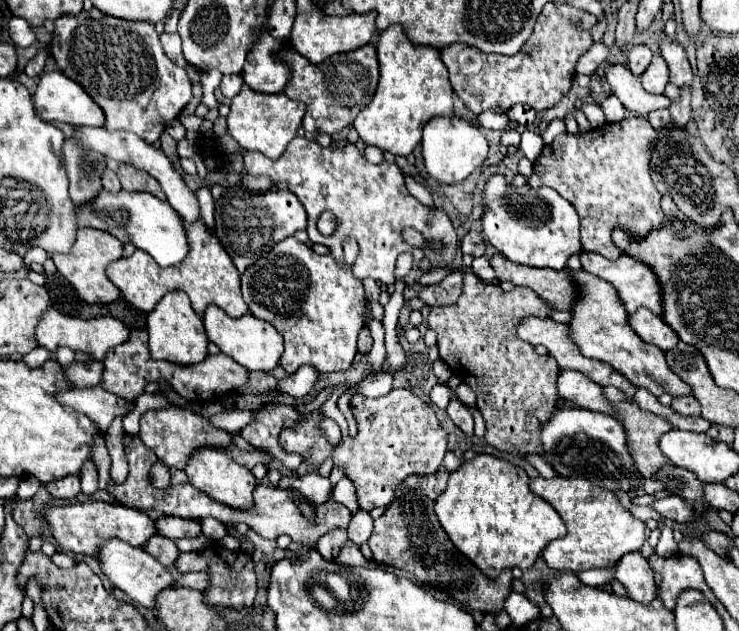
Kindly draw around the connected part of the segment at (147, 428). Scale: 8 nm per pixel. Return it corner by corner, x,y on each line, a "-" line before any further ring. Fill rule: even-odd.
167,407
167,409
153,409
143,413
141,417
141,431
139,439
145,447
149,447
161,463
165,463
169,469
185,469
189,455
197,447
225,447
231,443
231,435
227,431
215,429
209,425
207,419
179,409
179,407

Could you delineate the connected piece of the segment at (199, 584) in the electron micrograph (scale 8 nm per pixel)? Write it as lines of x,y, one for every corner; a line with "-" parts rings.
187,573
187,575
181,575
181,579
175,581
173,587
187,587
187,589
193,587
193,589
201,591
207,587
207,583
209,583
209,579
205,573

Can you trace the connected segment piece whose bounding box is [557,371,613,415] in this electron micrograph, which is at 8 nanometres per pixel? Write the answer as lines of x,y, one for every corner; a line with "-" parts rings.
561,371
557,377
557,393
561,399
571,401
577,407
613,415
613,407
609,405
609,401
605,401
601,387
589,381
583,373

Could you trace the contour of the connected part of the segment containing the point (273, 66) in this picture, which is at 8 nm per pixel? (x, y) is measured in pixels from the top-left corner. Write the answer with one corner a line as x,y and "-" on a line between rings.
261,27
255,33
255,39
251,43
245,67
243,67
243,81
249,89
259,93
279,93
283,91
285,83
289,81
291,73
285,69
285,65
273,57
281,49
281,41
273,39
267,27

